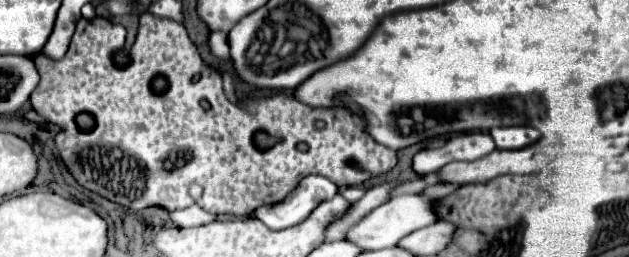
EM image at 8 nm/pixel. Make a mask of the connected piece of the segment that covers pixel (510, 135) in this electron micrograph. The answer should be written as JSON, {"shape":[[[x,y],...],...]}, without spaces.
{"shape":[[[496,127],[490,131],[496,147],[522,149],[524,145],[536,143],[542,135],[532,127]]]}

